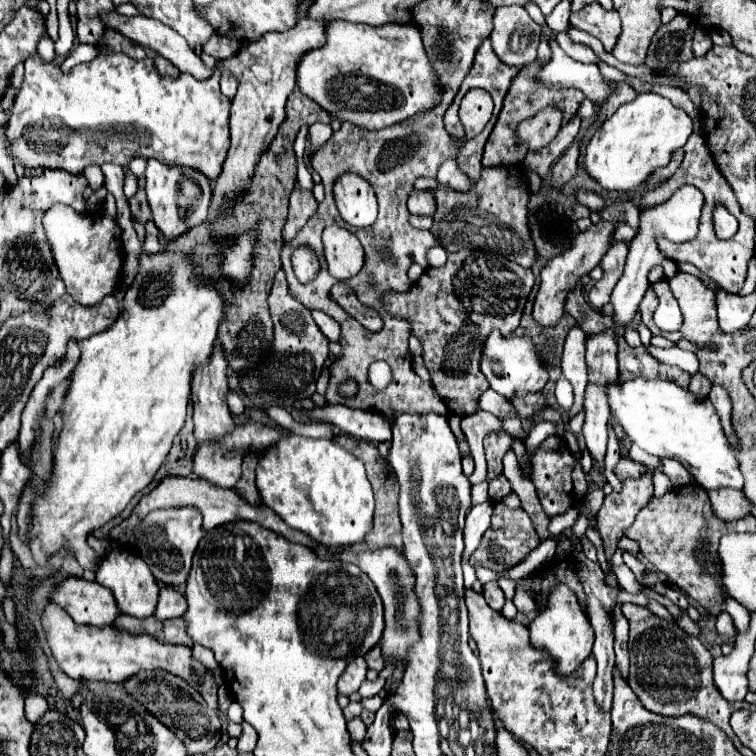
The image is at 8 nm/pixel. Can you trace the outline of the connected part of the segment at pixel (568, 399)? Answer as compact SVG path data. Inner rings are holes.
M560 375L558 381L556 381L556 399L558 399L558 403L560 403L562 409L570 411L572 401L574 401L574 395L572 395L572 385L570 385L570 381L568 381L564 375Z

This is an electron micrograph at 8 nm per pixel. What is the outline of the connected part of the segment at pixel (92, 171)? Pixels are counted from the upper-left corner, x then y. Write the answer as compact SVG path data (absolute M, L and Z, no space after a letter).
M96 165L86 167L86 169L84 169L84 177L88 179L88 187L90 187L92 191L96 191L96 189L104 183L104 175L102 175L100 167L96 167Z

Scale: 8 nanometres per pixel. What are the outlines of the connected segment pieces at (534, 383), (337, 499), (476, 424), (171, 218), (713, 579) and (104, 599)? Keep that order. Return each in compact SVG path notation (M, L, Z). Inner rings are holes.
M492 331L488 335L488 339L484 343L482 359L480 359L480 371L488 379L490 389L504 395L506 399L510 399L514 395L538 393L550 381L550 375L532 341L526 337L518 337L518 335L504 337L504 335L500 335L500 331Z
M288 435L274 445L266 447L256 467L256 487L262 505L270 507L282 517L286 525L298 529L326 547L348 547L362 543L366 533L372 529L374 495L372 485L366 479L366 469L360 459L342 449L330 439L306 439L300 435Z
M476 411L470 417L462 419L462 431L470 443L472 457L476 463L474 473L470 475L470 483L480 483L486 479L486 461L484 461L484 451L482 451L482 439L490 431L502 431L502 421L494 417L492 413Z
M150 161L146 167L146 199L152 211L154 225L168 239L178 239L192 227L200 225L208 217L208 205L212 197L210 181L198 171L186 167L168 167L160 161Z
M686 485L668 491L652 501L636 515L634 523L624 535L638 543L640 553L662 571L670 583L680 587L688 597L698 601L708 613L718 615L724 593L720 591L720 559L718 541L724 533L736 531L736 521L726 523L718 519L710 507L706 491L698 485Z
M68 577L58 585L52 601L60 605L78 625L106 627L120 617L112 591L100 583Z

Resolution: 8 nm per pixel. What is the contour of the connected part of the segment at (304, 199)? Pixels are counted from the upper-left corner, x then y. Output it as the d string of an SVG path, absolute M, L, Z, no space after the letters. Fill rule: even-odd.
M296 189L290 197L290 205L288 205L288 219L284 225L284 241L290 241L304 225L306 221L316 213L318 203L312 195L312 191L304 191L304 189Z

